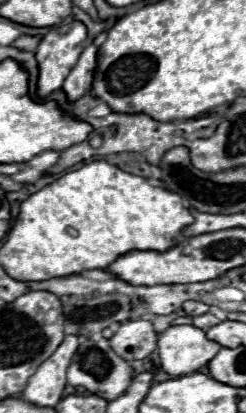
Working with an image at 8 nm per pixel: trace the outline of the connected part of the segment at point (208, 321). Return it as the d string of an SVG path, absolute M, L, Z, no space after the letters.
M201 314L201 316L195 316L193 318L193 326L201 328L201 330L209 330L215 324L219 324L219 320L213 314Z

